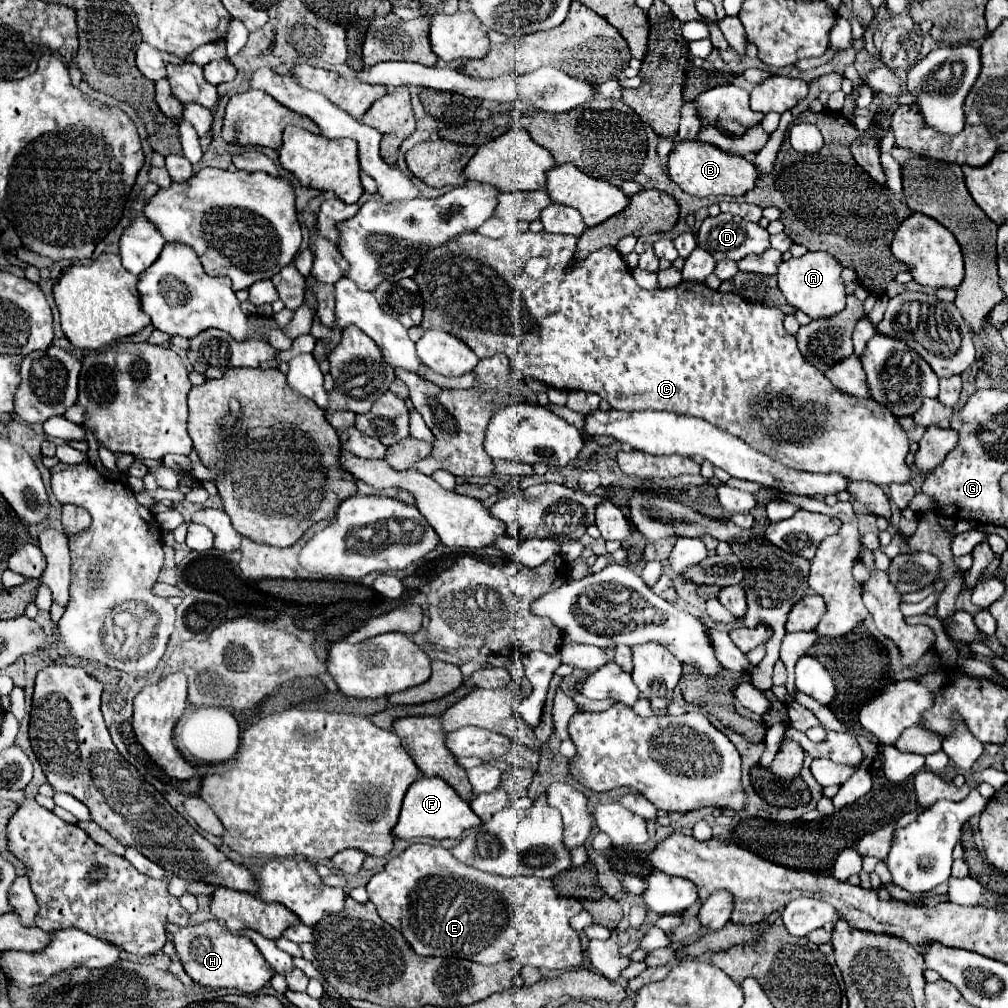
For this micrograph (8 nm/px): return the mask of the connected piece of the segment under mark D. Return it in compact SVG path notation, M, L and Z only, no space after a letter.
M719 213L717 217L707 217L701 223L697 243L701 249L711 253L715 261L739 261L745 255L763 253L769 247L769 233L767 229L745 221L739 215Z

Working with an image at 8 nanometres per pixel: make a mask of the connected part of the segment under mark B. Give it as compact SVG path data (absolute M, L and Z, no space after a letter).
M675 141L669 153L667 175L689 195L695 197L713 197L713 195L729 195L741 197L749 189L753 189L757 181L755 165L735 153L721 151L717 145L701 143L701 141Z

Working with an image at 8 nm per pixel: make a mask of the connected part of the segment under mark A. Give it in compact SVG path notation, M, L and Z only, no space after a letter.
M807 251L803 257L781 261L777 277L779 277L779 289L785 295L787 303L795 309L801 309L811 319L819 317L831 317L845 309L845 285L841 279L843 267L835 257L831 257L825 251Z

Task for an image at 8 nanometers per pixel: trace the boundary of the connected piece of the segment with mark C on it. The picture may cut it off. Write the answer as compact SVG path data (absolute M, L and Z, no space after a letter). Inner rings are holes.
M525 231L519 235L507 235L501 239L489 239L479 233L463 233L457 237L457 241L449 241L441 249L435 249L423 257L423 263L413 277L419 283L421 297L423 297L423 329L441 329L447 333L453 333L459 337L463 343L467 343L481 359L491 357L493 353L501 351L509 357L513 370L519 371L523 377L537 379L549 387L557 389L583 389L583 391L593 391L599 393L601 399L605 399L613 409L623 409L623 411L645 411L645 409L655 409L655 411L673 411L681 415L693 415L709 421L711 425L741 437L749 447L769 455L773 461L783 463L785 467L797 469L797 471L807 471L807 473L843 473L849 477L849 481L871 481L877 485L891 485L891 483L907 483L911 479L911 471L905 465L905 455L909 451L909 439L893 413L879 405L873 399L859 399L853 397L841 389L837 389L821 371L813 369L803 361L803 355L797 349L795 335L791 335L783 327L783 313L777 307L765 307L757 303L745 303L737 293L721 293L715 289L709 289L705 283L695 283L695 281L681 281L677 287L669 289L653 289L647 291L639 287L625 265L623 257L615 247L603 247L593 251L587 259L583 259L571 273L565 273L565 267L571 263L575 253L575 237L573 235L555 235L555 233L533 233ZM535 257L547 259L547 269L544 262L532 262Z

